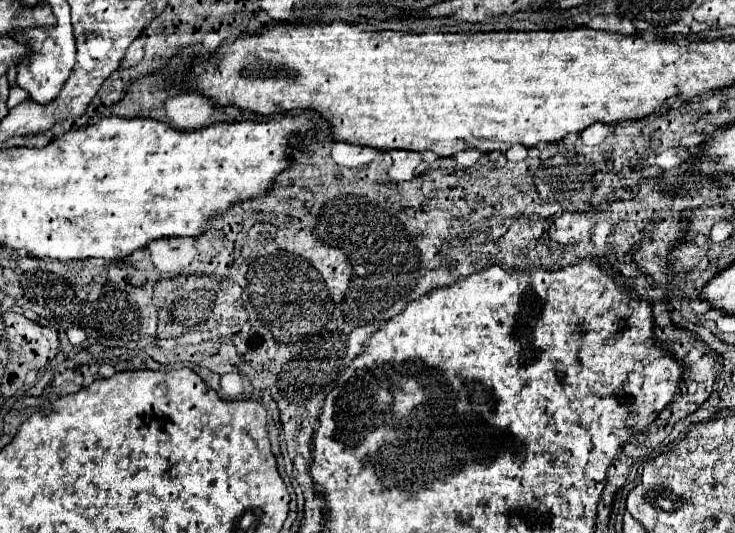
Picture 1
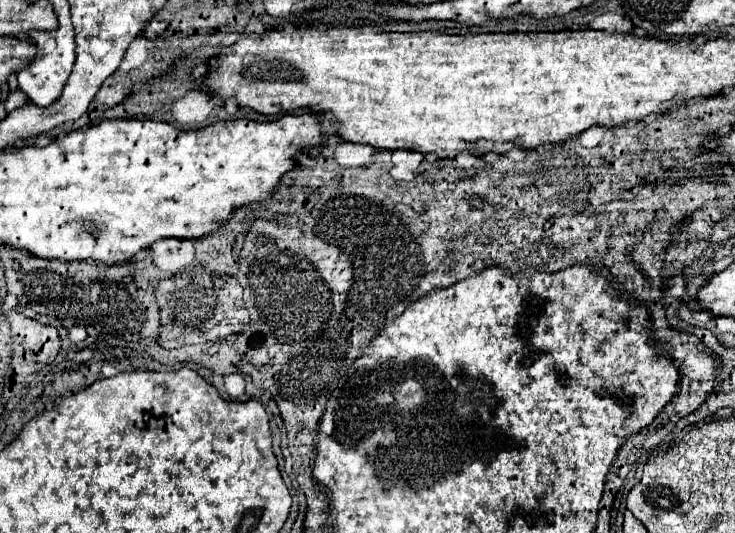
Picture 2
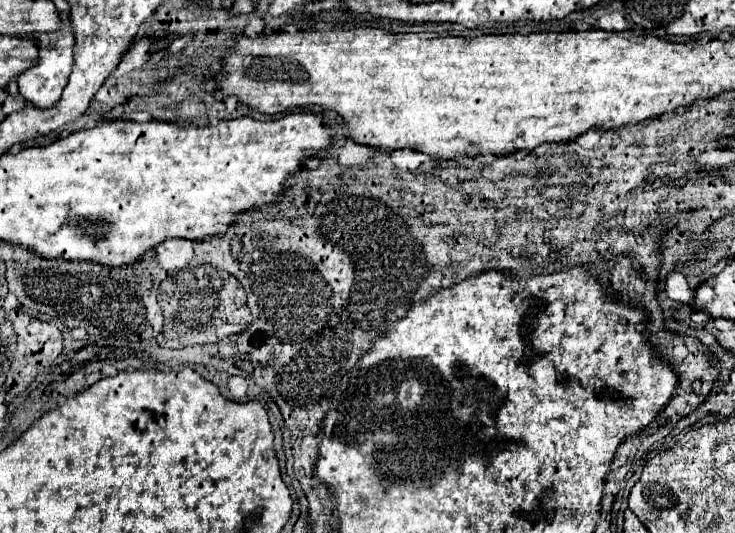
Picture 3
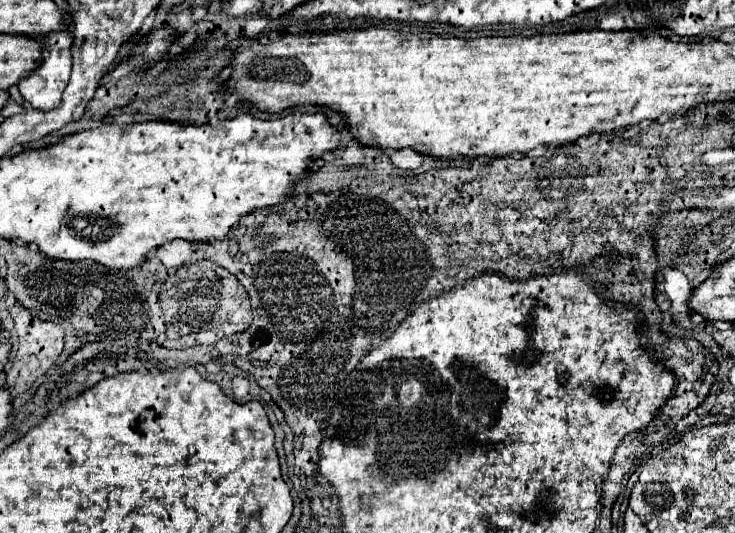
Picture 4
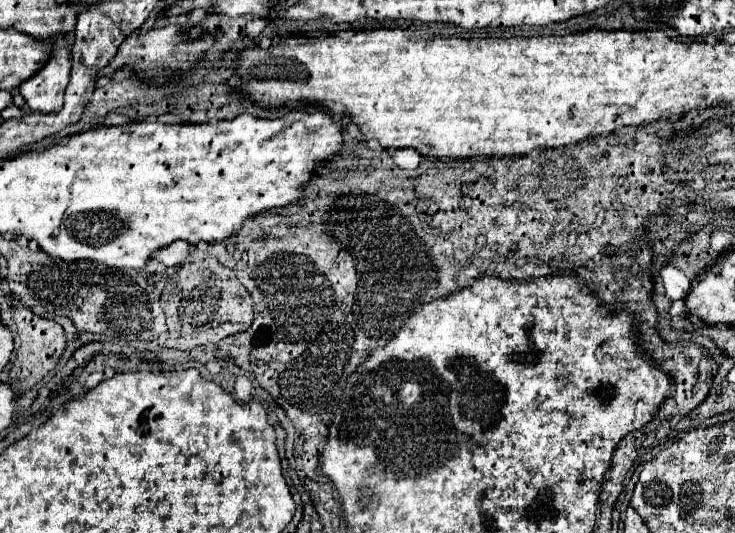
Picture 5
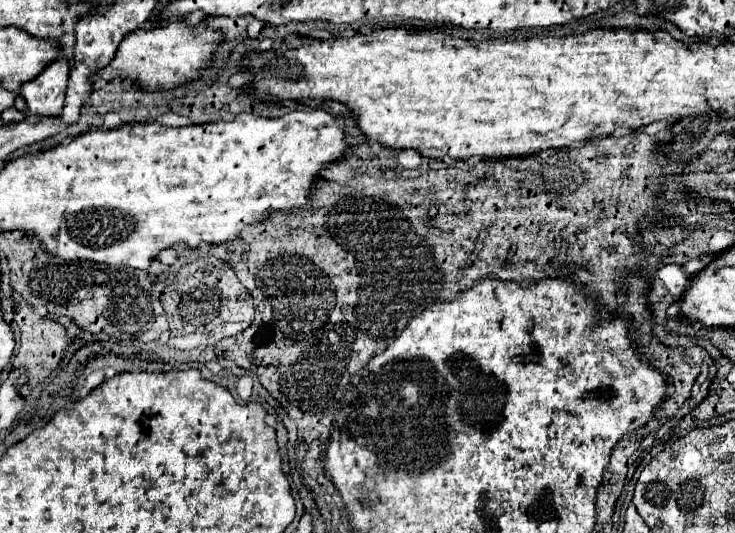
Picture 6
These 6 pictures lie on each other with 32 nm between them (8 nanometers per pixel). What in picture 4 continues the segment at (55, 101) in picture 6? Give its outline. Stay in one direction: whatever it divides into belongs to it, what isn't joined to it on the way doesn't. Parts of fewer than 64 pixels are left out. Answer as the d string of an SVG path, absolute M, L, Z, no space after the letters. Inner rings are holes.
M62 30L62 32L54 32L54 34L48 34L44 36L44 58L42 58L42 64L40 68L36 68L36 72L32 72L30 76L22 78L18 88L20 88L20 94L22 98L36 110L42 110L42 112L48 112L48 110L54 110L60 106L62 102L62 92L70 80L70 68L72 68L72 36L70 36L70 30Z

